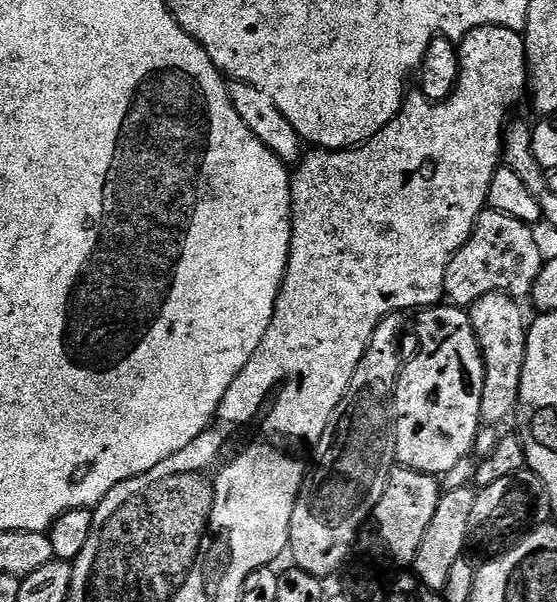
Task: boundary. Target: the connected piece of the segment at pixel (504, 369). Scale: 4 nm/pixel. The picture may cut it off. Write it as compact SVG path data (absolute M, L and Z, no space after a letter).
M489 293L468 307L470 322L485 363L481 417L483 424L487 426L499 426L517 410L528 332L528 323L524 321L524 313L519 305L521 304L507 293Z

